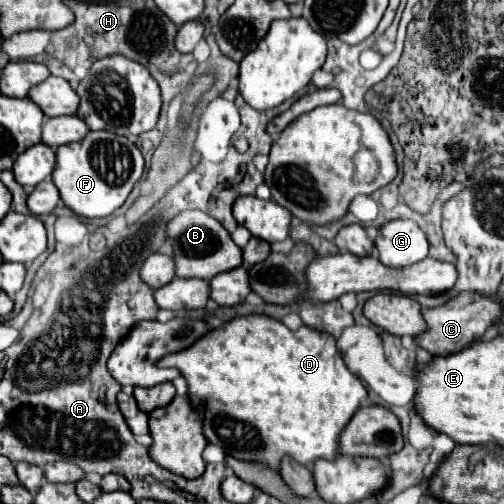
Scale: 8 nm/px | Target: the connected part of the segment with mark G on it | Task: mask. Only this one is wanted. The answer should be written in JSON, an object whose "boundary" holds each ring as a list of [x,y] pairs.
{"boundary":[[[406,219],[388,221],[376,237],[378,259],[388,267],[408,267],[428,257],[428,239],[424,231]]]}

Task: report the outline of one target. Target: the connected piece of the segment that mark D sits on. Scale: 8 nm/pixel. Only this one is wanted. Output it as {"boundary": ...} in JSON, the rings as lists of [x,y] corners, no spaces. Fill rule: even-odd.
{"boundary":[[[248,315],[228,321],[224,327],[210,331],[190,349],[166,355],[158,367],[178,367],[188,381],[190,399],[198,405],[206,401],[204,435],[210,443],[222,447],[230,457],[250,463],[266,463],[276,473],[284,455],[304,467],[316,459],[334,459],[340,449],[340,433],[368,397],[362,381],[350,373],[336,351],[332,335],[302,325],[290,331],[280,321],[266,315]]]}

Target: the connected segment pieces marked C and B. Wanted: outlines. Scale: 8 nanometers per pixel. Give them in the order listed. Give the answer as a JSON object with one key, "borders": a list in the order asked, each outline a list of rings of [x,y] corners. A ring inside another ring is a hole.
{"borders":[[[[460,293],[458,297],[450,299],[442,307],[424,309],[422,317],[426,321],[426,331],[416,335],[414,339],[416,339],[418,347],[426,349],[434,357],[452,355],[452,353],[462,351],[468,343],[480,339],[500,315],[502,315],[502,307],[494,299],[482,297],[482,295],[476,295],[476,293]]],[[[192,209],[182,211],[166,225],[166,235],[172,243],[172,257],[176,263],[176,277],[198,277],[198,279],[212,279],[218,273],[236,269],[242,265],[242,249],[230,239],[230,233],[208,213]]]]}

